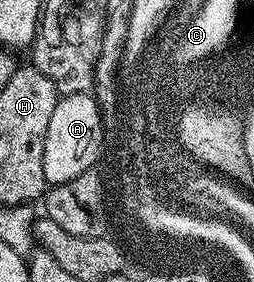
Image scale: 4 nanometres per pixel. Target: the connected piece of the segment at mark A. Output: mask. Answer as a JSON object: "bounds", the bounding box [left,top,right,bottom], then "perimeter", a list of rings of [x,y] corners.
{"bounds":[43,92,102,186],"perimeter":[[[90,92],[60,96],[53,107],[53,115],[49,118],[49,131],[45,131],[43,170],[48,186],[69,183],[77,179],[77,175],[95,167],[102,148],[102,115],[95,97]]]}

